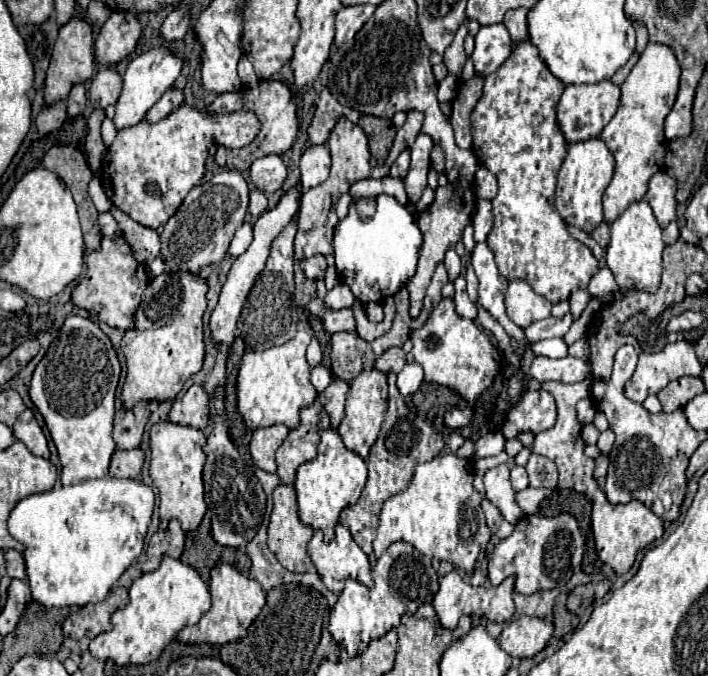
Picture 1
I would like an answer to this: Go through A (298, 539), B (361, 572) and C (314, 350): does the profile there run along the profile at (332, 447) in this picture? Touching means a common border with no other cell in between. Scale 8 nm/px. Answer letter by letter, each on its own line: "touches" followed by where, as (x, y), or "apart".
A: touches (297, 510)
B: touches (322, 533)
C: apart

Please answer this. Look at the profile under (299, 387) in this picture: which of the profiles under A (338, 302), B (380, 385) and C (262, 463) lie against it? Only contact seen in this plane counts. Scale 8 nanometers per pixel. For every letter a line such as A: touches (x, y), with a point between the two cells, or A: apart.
A: apart
B: apart
C: touches (271, 425)

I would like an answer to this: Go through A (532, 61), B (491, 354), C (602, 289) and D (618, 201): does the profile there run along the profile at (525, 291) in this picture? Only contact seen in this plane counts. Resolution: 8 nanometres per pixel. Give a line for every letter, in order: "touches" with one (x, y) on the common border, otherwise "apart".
A: touches (532, 289)
B: apart
C: apart
D: apart

